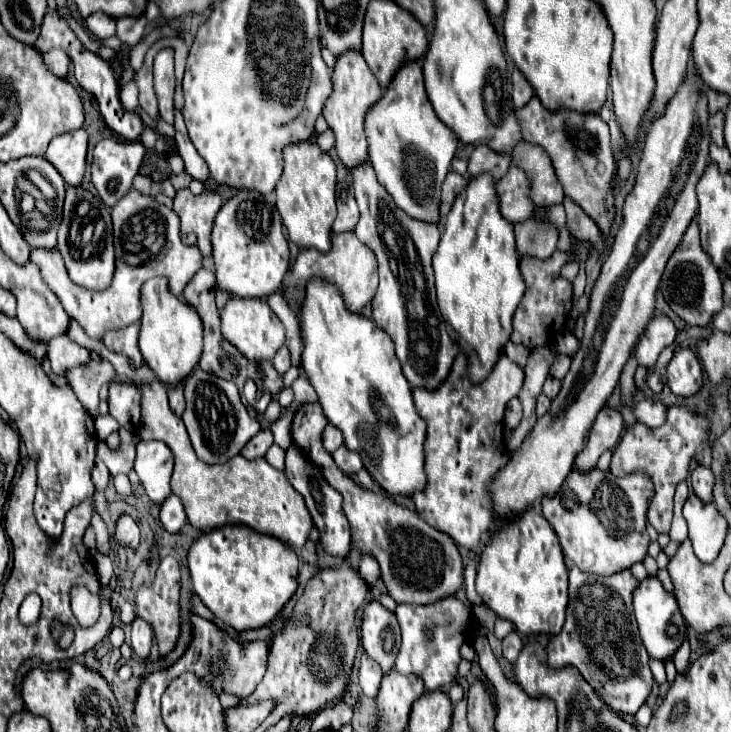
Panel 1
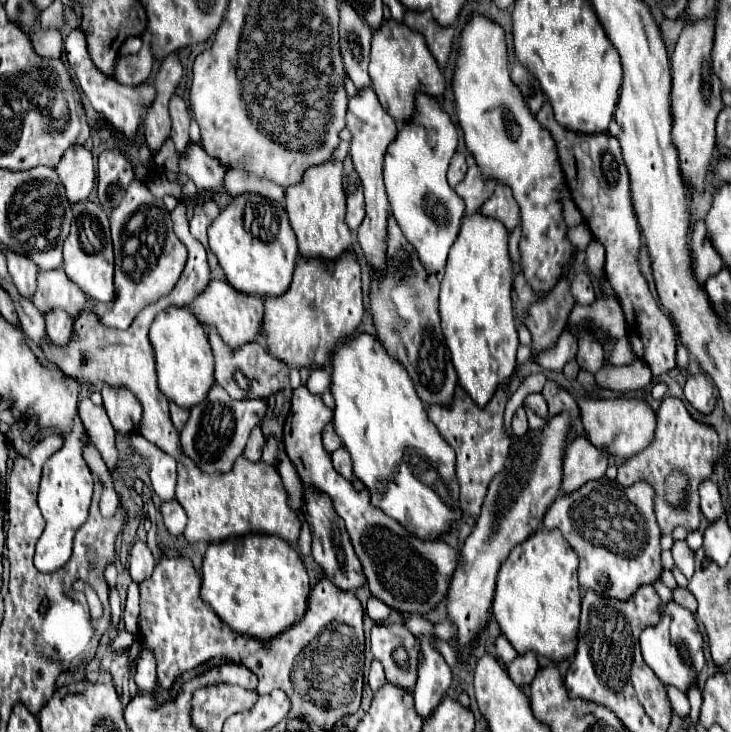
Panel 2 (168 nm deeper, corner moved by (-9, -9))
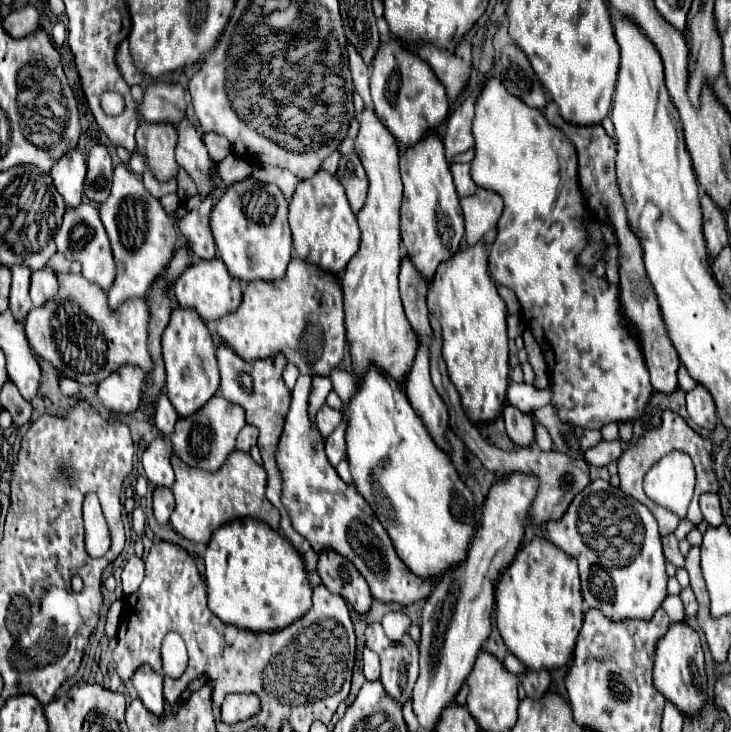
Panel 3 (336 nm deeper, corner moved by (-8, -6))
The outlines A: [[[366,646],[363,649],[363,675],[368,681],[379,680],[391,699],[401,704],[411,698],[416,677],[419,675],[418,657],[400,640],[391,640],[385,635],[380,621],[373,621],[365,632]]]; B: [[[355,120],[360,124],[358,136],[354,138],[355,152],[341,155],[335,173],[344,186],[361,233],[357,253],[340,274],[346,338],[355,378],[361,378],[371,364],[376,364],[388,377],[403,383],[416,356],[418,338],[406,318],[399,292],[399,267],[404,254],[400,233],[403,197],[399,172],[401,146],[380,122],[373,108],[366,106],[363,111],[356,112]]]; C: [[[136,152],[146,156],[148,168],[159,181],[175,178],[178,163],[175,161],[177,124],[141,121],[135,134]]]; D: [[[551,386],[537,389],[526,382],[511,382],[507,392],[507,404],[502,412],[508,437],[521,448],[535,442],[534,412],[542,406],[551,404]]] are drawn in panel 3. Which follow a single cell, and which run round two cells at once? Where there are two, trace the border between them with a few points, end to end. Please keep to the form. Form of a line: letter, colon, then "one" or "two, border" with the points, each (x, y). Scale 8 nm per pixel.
A: two, border (366, 646), (378, 657), (380, 663), (379, 680)
B: two, border (354, 152), (361, 162), (368, 181), (365, 200), (357, 214)
C: one
D: two, border (507, 404), (512, 404), (532, 416)

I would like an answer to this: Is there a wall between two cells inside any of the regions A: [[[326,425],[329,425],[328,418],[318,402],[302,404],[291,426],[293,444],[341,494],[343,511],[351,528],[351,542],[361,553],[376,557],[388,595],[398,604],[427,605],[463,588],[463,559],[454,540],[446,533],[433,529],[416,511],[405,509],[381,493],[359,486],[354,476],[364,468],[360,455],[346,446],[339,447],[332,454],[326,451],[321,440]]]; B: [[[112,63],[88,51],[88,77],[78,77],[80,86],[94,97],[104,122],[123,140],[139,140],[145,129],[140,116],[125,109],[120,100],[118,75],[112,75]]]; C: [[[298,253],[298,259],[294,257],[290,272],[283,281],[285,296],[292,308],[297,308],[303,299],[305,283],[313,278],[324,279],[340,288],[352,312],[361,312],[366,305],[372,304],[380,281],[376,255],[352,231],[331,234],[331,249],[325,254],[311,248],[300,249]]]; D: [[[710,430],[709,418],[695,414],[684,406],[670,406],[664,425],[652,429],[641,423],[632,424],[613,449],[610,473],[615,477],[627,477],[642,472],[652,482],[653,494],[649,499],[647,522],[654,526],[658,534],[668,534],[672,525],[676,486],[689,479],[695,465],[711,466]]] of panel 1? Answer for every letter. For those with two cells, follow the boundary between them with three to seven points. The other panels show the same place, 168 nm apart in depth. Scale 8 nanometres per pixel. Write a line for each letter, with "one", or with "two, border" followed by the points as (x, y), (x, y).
A: two, border (331, 454), (335, 464), (353, 477)
B: one
C: one
D: one

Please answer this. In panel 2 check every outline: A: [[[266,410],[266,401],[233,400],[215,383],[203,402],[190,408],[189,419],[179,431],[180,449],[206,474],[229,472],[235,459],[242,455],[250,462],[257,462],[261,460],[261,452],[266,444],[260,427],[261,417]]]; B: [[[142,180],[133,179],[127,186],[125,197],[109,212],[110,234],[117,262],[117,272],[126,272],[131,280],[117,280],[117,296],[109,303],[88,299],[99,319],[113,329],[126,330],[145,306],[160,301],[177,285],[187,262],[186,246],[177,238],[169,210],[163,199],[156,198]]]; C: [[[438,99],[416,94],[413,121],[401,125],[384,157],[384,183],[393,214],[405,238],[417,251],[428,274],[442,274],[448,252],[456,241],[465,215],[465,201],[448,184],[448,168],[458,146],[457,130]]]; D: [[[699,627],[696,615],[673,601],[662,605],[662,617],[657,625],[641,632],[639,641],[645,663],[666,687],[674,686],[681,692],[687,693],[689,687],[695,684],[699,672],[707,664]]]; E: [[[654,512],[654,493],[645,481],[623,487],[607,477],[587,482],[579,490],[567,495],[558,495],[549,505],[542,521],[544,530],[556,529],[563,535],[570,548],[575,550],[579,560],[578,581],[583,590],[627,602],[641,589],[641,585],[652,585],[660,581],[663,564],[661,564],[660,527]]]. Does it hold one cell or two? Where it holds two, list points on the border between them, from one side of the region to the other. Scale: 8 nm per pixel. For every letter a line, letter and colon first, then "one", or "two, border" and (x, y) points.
A: two, border (259, 426), (257, 425), (248, 434), (246, 444), (242, 450), (243, 454)
B: one
C: one
D: one
E: one

